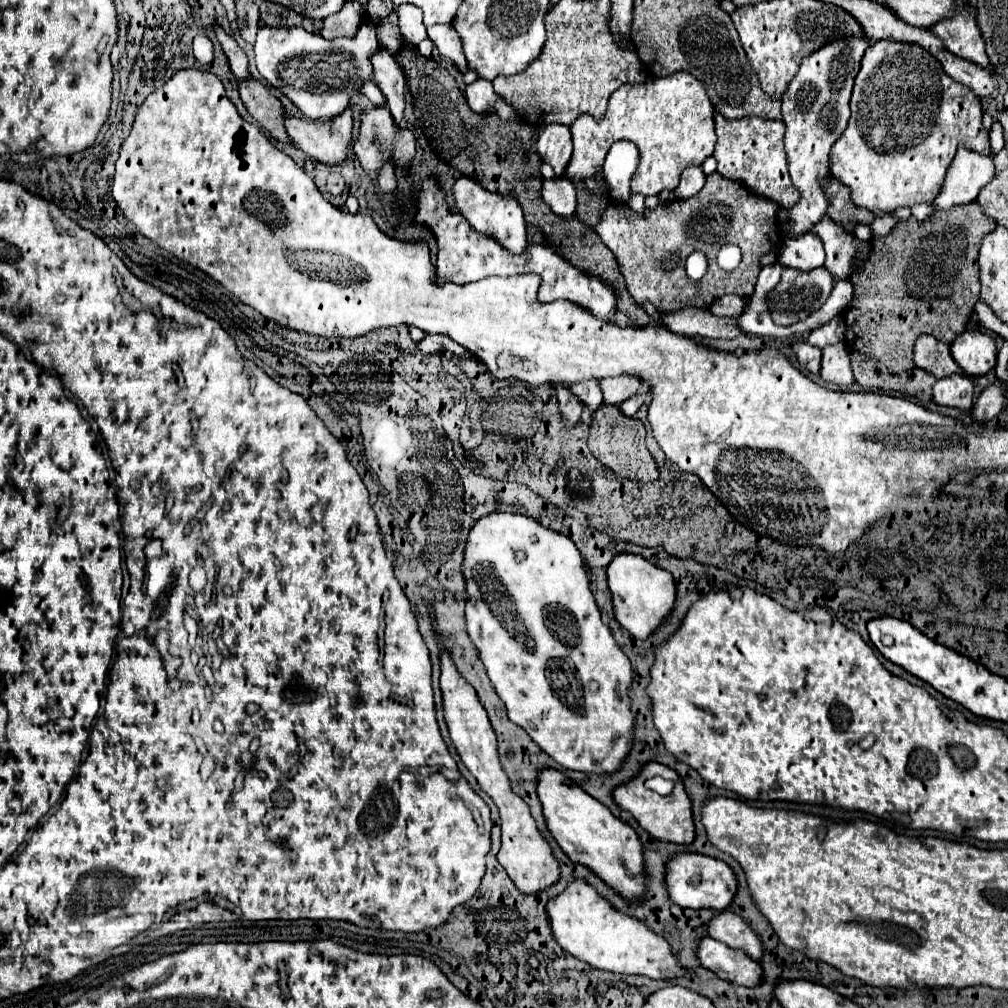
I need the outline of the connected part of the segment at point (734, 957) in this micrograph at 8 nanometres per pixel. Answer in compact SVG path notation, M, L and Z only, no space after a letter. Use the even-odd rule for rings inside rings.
M709 936L697 942L697 958L703 968L711 970L721 980L737 986L755 986L761 980L761 966L741 950L733 950Z

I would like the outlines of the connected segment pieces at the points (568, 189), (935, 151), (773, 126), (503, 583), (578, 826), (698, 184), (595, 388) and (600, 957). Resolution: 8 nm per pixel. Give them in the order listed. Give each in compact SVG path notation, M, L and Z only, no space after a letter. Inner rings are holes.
M553 178L553 180L543 180L543 190L541 190L543 202L561 216L571 216L577 208L577 198L575 198L575 186L571 180L565 178Z
M893 40L875 42L865 50L861 70L855 78L849 126L831 148L831 174L851 190L857 206L875 214L887 214L899 206L931 202L943 184L949 160L953 160L961 146L979 154L991 154L989 132L983 128L981 116L979 96L971 88L953 82L943 72L939 60L925 48Z
M715 114L715 130L717 130L717 144L715 144L715 160L717 172L725 178L739 180L747 184L749 190L775 200L781 208L789 208L789 204L797 202L797 190L787 172L787 158L783 150L783 134L785 124L783 120L763 120L763 118L739 118L727 120L721 114Z
M491 512L491 514L481 516L469 530L469 538L467 538L463 562L461 562L461 574L465 578L465 588L467 588L467 606L465 606L467 634L477 646L479 658L487 670L491 684L495 686L495 692L505 702L509 718L521 728L525 728L529 736L537 742L537 746L543 752L547 752L563 768L581 770L581 772L597 772L597 774L615 772L621 766L623 758L627 756L631 748L631 738L633 738L631 730L633 730L635 714L629 710L629 696L627 696L627 690L633 680L633 670L631 670L629 658L621 652L619 644L615 642L609 626L601 620L601 612L589 590L589 578L583 568L583 556L573 544L573 540L569 540L565 534L545 528L535 518L529 518L523 514L511 514L511 512Z
M541 768L541 772L537 772L537 796L543 806L547 828L551 836L557 840L557 844L561 846L561 850L573 862L589 866L609 886L613 886L615 890L621 890L621 896L631 896L631 900L637 900L637 896L641 896L641 886L643 886L645 876L643 876L643 848L633 828L621 822L619 818L615 818L607 806L603 806L593 796L589 796L585 790L581 790L575 782L571 782L563 772L555 768Z
M691 166L681 174L681 182L675 188L675 196L677 198L691 198L697 196L697 192L703 188L705 184L705 174L699 166Z
M595 378L585 380L585 382L579 382L579 384L573 384L571 386L571 392L587 406L589 414L593 414L593 410L597 410L597 406L603 402L599 380L595 380Z
M577 878L555 898L545 904L545 914L549 918L555 942L589 966L613 974L641 974L655 980L673 980L681 976L681 966L677 964L667 940L649 930L641 920L627 916L609 904L591 884Z

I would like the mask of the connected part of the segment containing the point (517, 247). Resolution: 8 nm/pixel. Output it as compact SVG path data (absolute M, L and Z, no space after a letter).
M459 176L457 182L451 188L455 208L459 214L467 218L471 228L479 234L491 236L495 242L499 242L503 248L507 248L513 254L525 254L527 250L527 238L525 238L525 218L521 204L517 202L515 196L511 194L499 194L499 192L489 192L481 186L479 180L471 176Z

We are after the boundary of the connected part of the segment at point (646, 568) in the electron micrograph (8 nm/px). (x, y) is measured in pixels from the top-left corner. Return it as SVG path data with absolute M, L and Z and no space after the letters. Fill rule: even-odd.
M621 552L607 566L607 584L613 596L615 620L635 638L649 638L657 624L671 612L675 602L675 582L667 570L653 566L641 554Z

